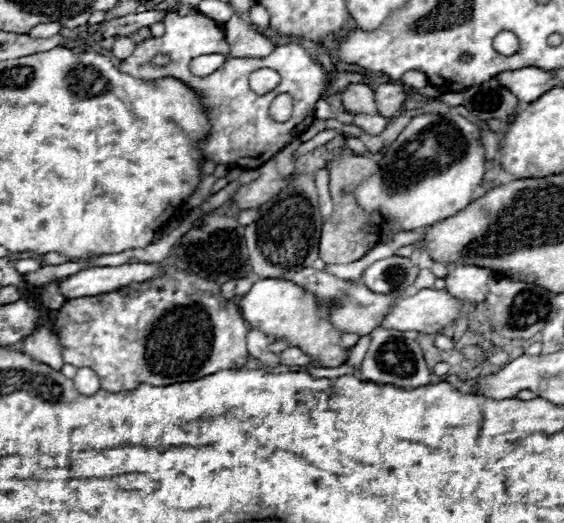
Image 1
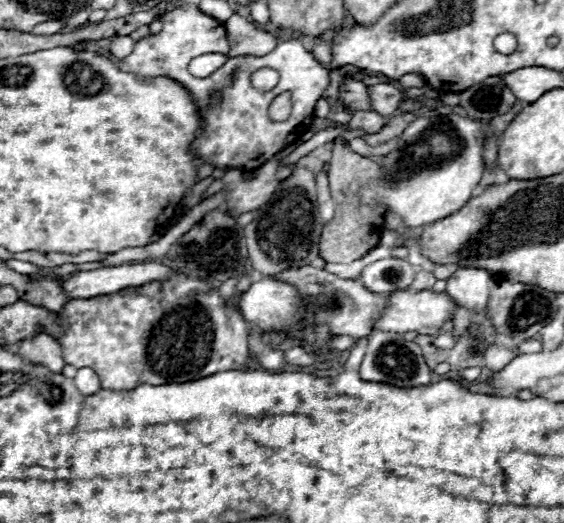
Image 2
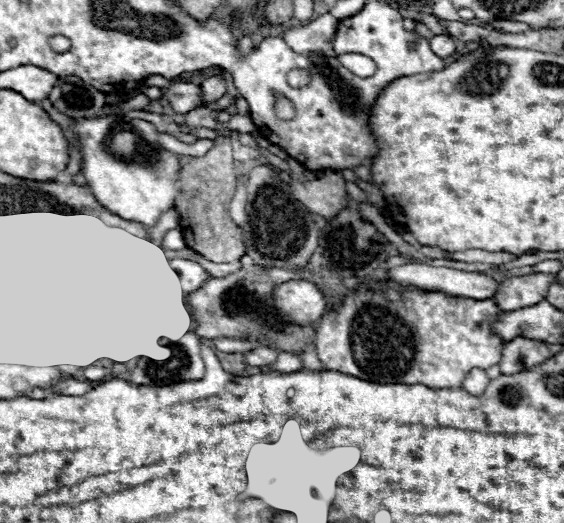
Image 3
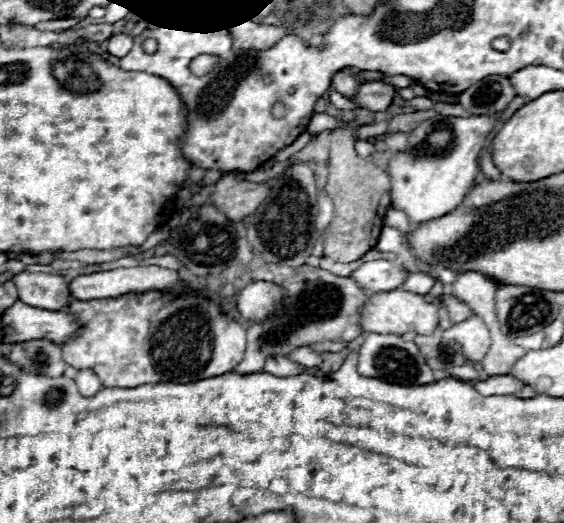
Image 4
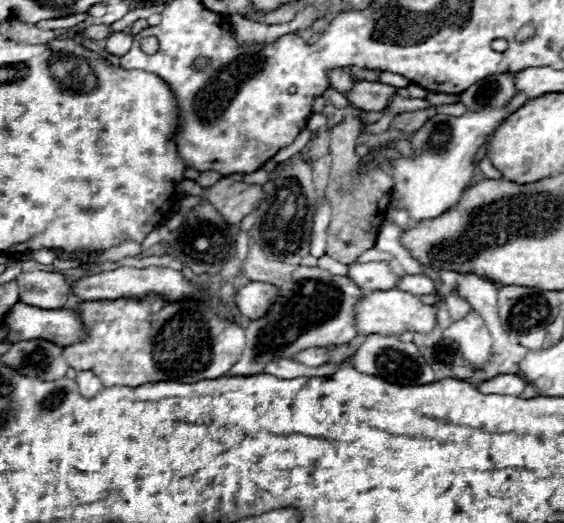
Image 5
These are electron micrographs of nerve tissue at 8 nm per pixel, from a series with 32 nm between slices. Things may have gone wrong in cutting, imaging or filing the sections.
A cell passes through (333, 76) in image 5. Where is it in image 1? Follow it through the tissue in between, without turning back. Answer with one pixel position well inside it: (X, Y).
(359, 99)

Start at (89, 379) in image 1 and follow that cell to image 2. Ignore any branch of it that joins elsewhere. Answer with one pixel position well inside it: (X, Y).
(87, 382)

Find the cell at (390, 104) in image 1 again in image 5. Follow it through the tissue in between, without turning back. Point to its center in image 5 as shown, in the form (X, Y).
(367, 96)

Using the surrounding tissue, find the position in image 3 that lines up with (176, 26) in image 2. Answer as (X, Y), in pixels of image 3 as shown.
(387, 26)

